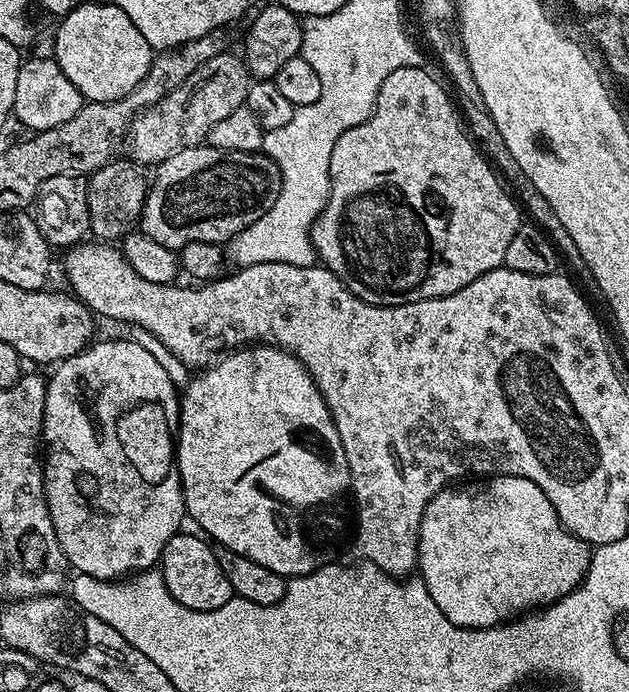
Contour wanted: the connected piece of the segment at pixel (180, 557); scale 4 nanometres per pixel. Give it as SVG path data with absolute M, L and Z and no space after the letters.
M181 530L172 536L162 550L158 567L166 582L166 590L170 590L172 597L182 602L182 606L203 612L218 610L218 606L226 606L234 593L218 562L213 545L207 539L196 536L191 536L187 530Z

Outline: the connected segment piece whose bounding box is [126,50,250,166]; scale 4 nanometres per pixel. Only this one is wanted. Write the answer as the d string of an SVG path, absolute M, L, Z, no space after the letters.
M232 50L210 58L210 62L202 62L182 86L170 90L166 98L154 102L132 119L126 137L127 155L137 164L155 166L170 158L170 154L178 154L178 150L201 147L214 125L234 114L234 110L245 107L249 83L248 68Z

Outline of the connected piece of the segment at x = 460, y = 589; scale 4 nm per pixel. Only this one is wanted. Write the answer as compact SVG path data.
M489 476L477 479L475 482L464 482L459 486L446 487L428 503L420 523L418 572L424 581L430 598L434 598L438 610L442 610L442 614L446 614L446 618L450 618L452 624L457 624L460 628L495 628L511 621L518 614L515 614L515 612L524 609L525 606L534 606L537 602L547 605L554 604L564 596L570 595L584 581L584 575L588 572L588 563L592 560L592 554L593 549L585 540L578 539L574 533L564 527L550 502L550 498L546 498L544 491L538 486L534 486L534 482L530 482L530 478Z

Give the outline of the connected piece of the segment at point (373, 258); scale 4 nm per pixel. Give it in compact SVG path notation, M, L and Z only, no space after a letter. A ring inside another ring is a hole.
M424 66L394 70L394 74L390 74L390 78L382 82L372 117L346 130L346 134L342 134L342 138L334 142L334 154L330 154L330 178L332 189L328 192L328 204L312 224L312 249L316 251L319 263L330 269L355 296L362 298L367 304L409 304L419 300L442 298L446 294L462 290L462 286L470 286L474 278L503 265L506 246L510 246L510 238L514 238L522 223L522 217L511 194L500 185L495 170L484 161L484 156L476 149L475 142L464 133L464 124L460 121L447 90Z

